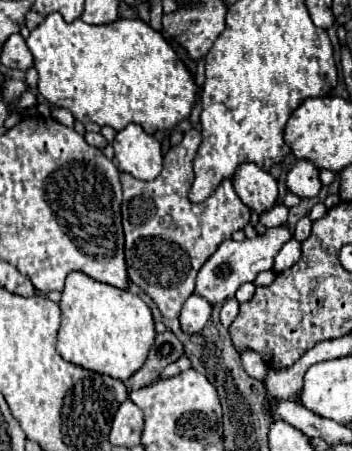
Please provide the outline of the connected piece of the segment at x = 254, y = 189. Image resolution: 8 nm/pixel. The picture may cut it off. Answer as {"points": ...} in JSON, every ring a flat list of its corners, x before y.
{"points":[[243,163,239,165,235,177,233,177,233,187,239,195,239,199,259,215,269,211,275,201,277,201,277,181,263,169,259,169,253,163]]}

